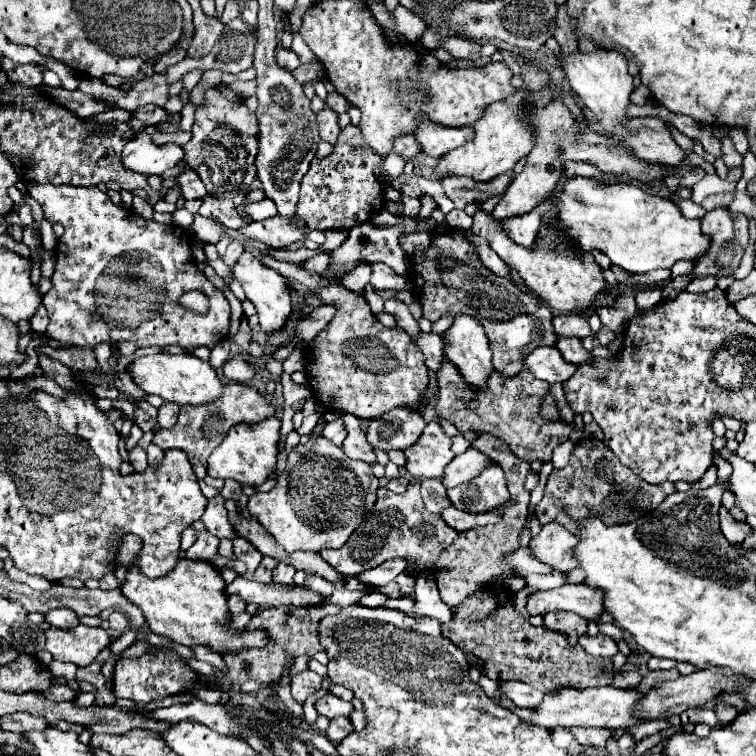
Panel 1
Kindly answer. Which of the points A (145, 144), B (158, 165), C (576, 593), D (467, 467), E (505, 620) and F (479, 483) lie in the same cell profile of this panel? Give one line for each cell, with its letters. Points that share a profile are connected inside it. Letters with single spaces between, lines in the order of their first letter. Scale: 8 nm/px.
A B
C
D
E
F

